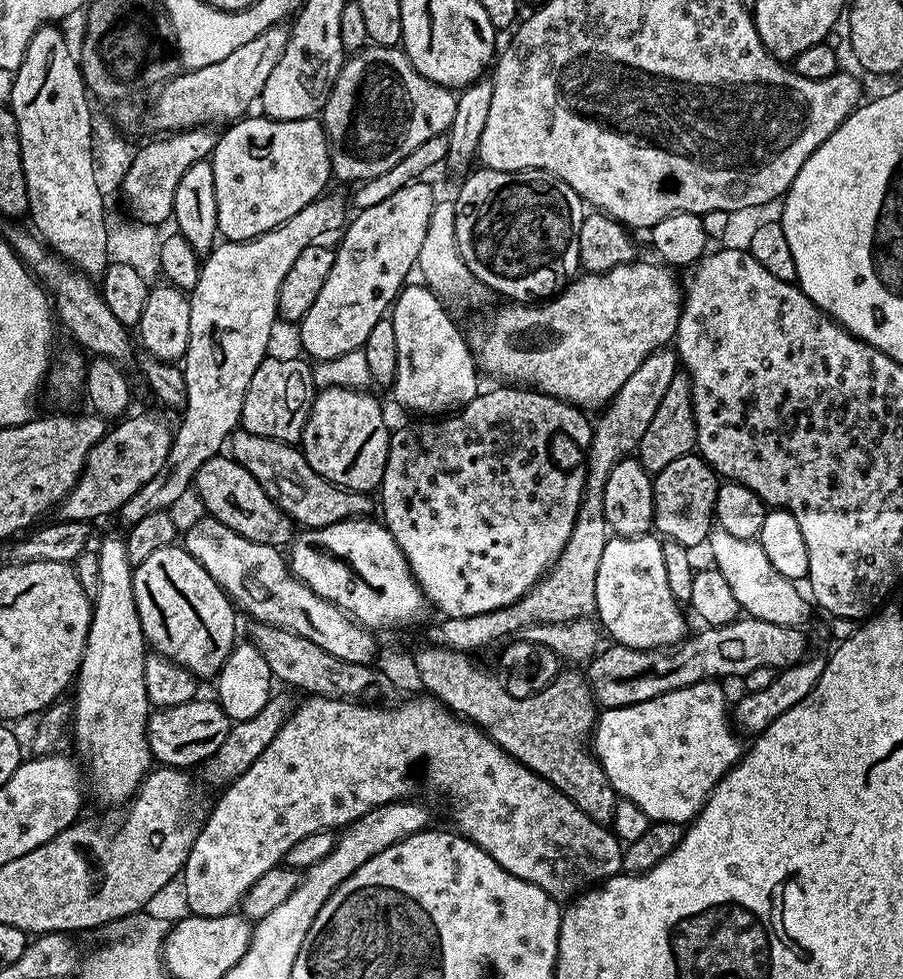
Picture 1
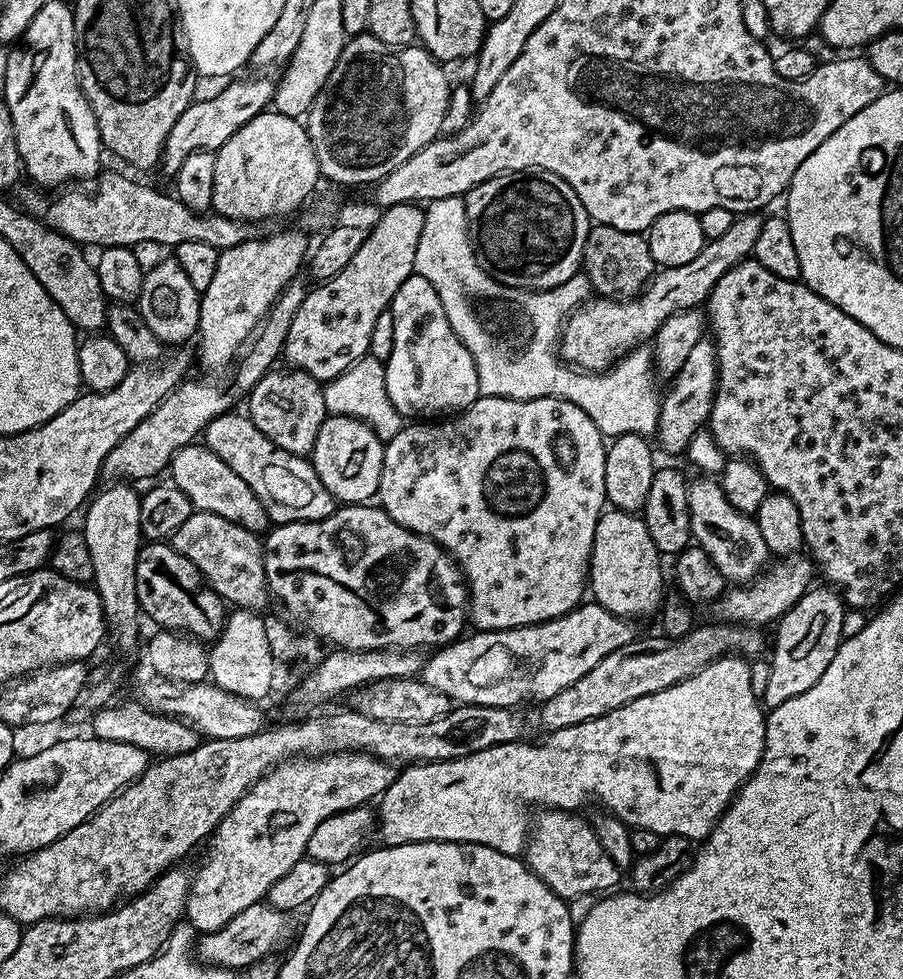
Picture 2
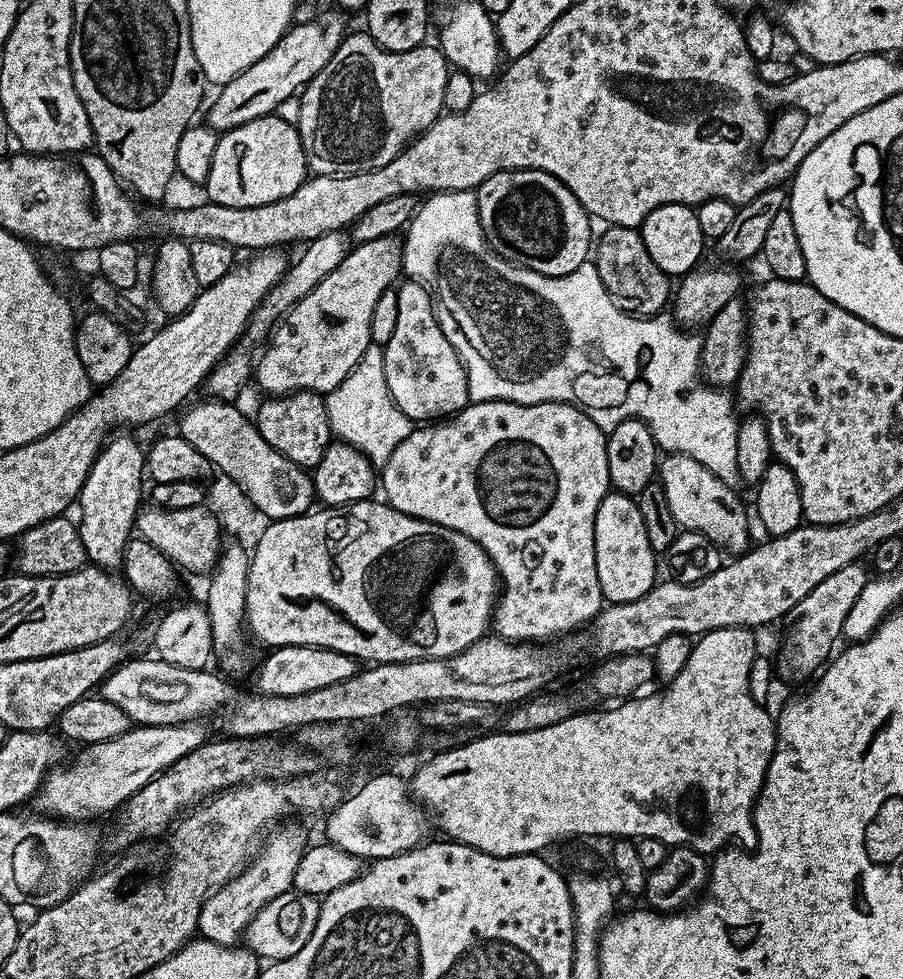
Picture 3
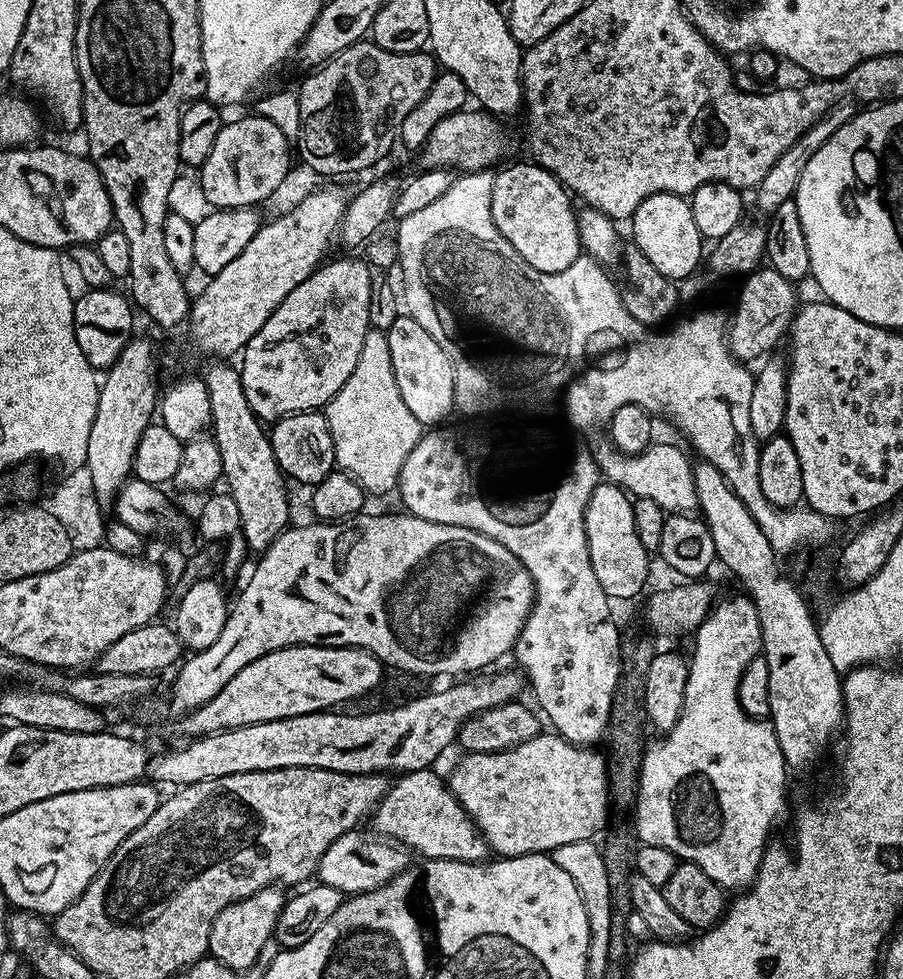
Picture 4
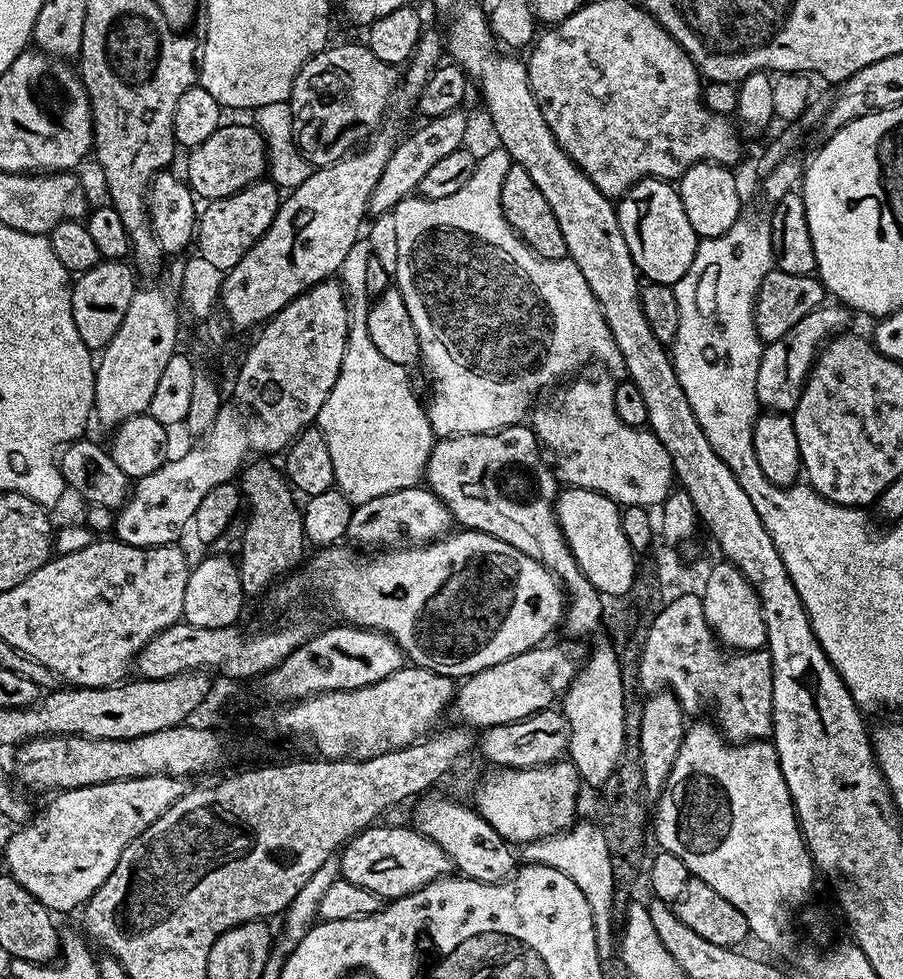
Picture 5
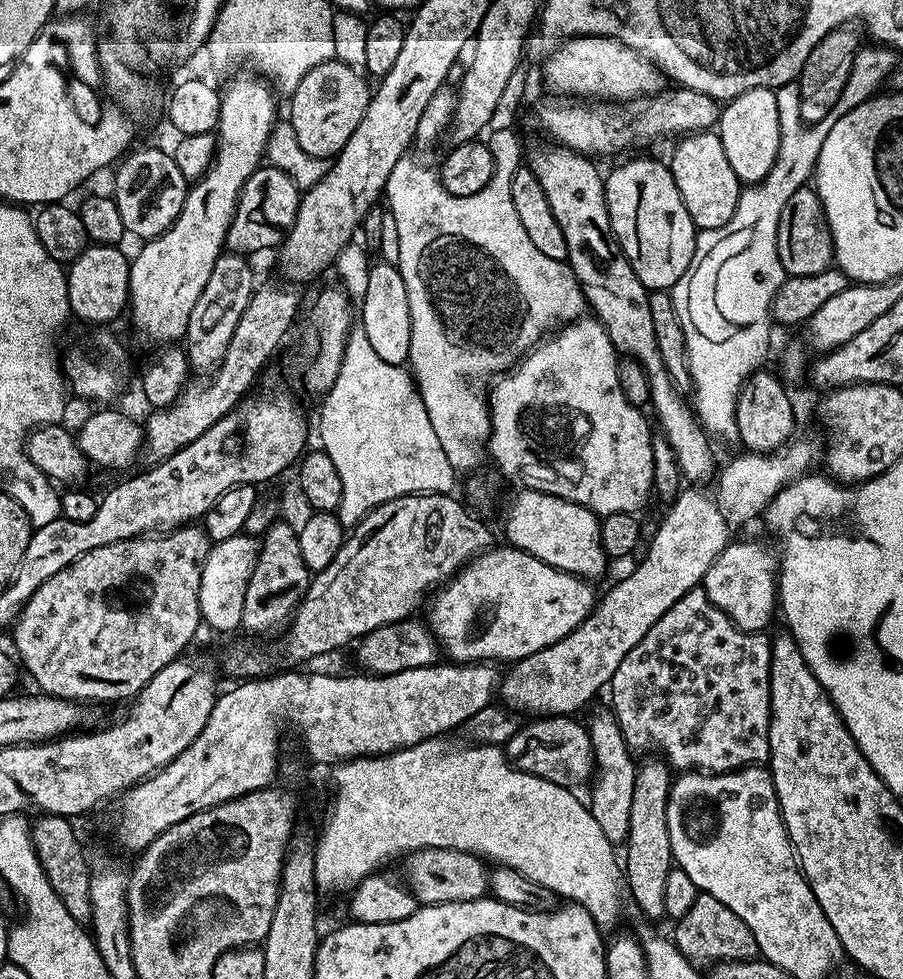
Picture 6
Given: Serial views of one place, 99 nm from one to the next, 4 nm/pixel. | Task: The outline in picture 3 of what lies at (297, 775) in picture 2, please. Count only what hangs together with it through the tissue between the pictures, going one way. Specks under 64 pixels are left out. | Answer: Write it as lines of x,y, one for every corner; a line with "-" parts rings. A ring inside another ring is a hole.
280,827
263,841
260,851
252,857
252,863
242,870
242,874
238,874
233,880
226,882
226,886
206,898
198,918
201,937
214,943
235,945
250,926
254,914
258,914
258,910
262,910
266,902
274,902
278,894
292,888
298,862
302,862
306,847
304,832
300,828
278,828

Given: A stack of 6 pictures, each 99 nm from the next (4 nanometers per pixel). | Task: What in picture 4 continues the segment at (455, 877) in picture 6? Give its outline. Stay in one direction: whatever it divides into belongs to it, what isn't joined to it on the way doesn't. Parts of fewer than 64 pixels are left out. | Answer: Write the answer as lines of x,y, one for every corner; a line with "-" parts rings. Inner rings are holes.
353,830
343,832
326,850
320,860
318,869
319,883
334,886
342,894
355,894
378,890
378,886
386,886
399,872
409,867
409,853
397,846
391,839
372,832
-
376,835
376,836
375,836
-
396,847
396,848
395,848
-
408,855
408,856
407,856

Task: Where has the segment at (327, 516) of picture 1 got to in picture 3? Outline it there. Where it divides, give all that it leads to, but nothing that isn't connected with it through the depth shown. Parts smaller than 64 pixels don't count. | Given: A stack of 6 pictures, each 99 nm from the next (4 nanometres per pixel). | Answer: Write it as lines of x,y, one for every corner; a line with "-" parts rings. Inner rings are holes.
213,398
205,399
201,404
194,405
193,408
185,407
183,409
185,412
184,417
180,420
178,435
186,438
186,442
190,442
190,446
194,446
194,450
198,450
198,454
202,454
202,458
206,458
213,469
216,468
232,478
249,496
250,502
258,510
262,510
263,514
266,514
271,521
285,520
291,516
303,516
305,512
309,511
313,507
312,500
317,499
313,477
305,469
290,462
290,458
278,454
278,450
274,450
274,446
270,446
270,442
266,442
266,438
262,438
255,423
249,417
247,420
235,408
237,406
235,403

